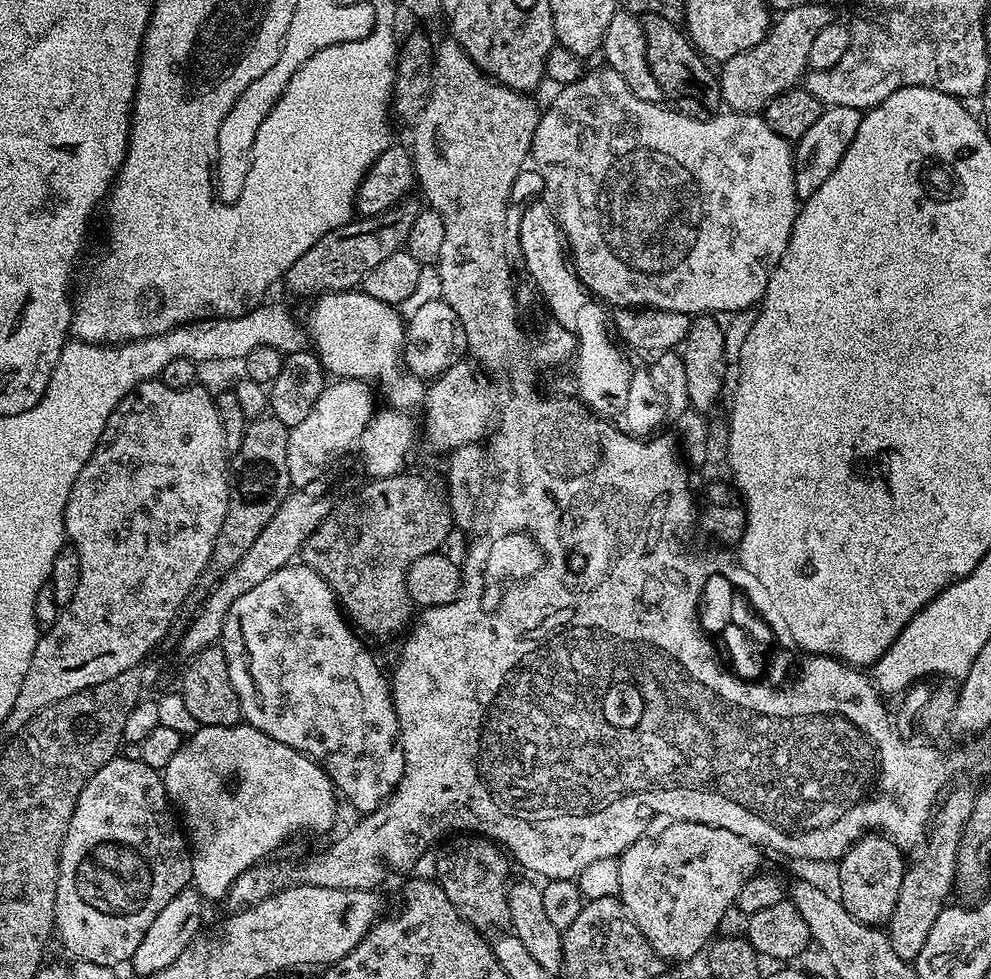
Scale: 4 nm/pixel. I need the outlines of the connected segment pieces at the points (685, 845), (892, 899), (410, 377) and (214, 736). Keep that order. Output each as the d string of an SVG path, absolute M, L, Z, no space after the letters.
M674 820L663 826L665 828L657 836L641 836L638 842L634 842L618 857L622 874L618 899L661 961L692 960L699 952L701 955L717 935L716 927L727 914L728 908L730 912L735 905L738 890L742 890L742 886L746 886L746 882L761 871L761 849L730 830L698 822Z
M865 834L850 846L850 850L845 856L840 857L838 867L840 867L840 892L838 898L846 910L858 922L870 924L873 926L887 925L889 918L894 914L894 906L898 906L898 890L902 890L902 878L906 867L905 853L886 836L879 834Z
M362 290L330 292L316 296L306 315L307 339L329 377L365 382L377 380L388 395L387 407L392 410L413 410L423 405L426 384L421 377L407 371L402 363L406 324L393 305L378 302L378 298L370 298L370 294Z
M247 722L234 726L200 726L185 739L178 754L170 758L170 766L163 768L162 775L168 799L182 817L190 841L191 887L208 902L223 901L238 874L267 861L268 855L282 847L295 832L328 832L336 820L338 793L320 765L311 756L282 746L282 742L262 734L262 730Z

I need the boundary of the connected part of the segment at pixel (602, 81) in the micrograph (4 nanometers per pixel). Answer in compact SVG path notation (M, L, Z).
M607 66L599 67L600 68L594 69L593 72L592 69L585 71L584 76L578 78L578 82L565 84L557 91L560 93L553 98L552 105L550 105L548 109L545 107L543 111L541 111L540 121L532 135L532 151L530 153L531 163L544 179L544 192L547 193L547 195L552 195L550 204L554 209L556 221L560 225L560 230L563 233L563 239L570 249L570 264L577 278L596 300L608 306L610 306L610 304L617 304L620 308L628 308L627 310L657 308L658 310L677 312L678 314L686 314L689 318L695 318L701 314L721 314L720 312L735 314L743 310L743 308L756 308L764 298L764 291L770 282L770 274L778 266L782 254L786 254L786 246L790 242L790 234L792 233L792 227L796 221L798 201L796 199L796 191L794 190L794 166L792 165L794 159L793 145L789 143L789 141L783 140L783 138L764 121L763 115L724 110L708 120L699 120L693 116L685 116L683 112L676 111L675 107L667 106L668 108L664 108L665 105L663 103L655 104L654 102L642 102L642 98L634 98L630 86L626 86L626 82L622 82L622 74L618 74L618 70L614 70Z

